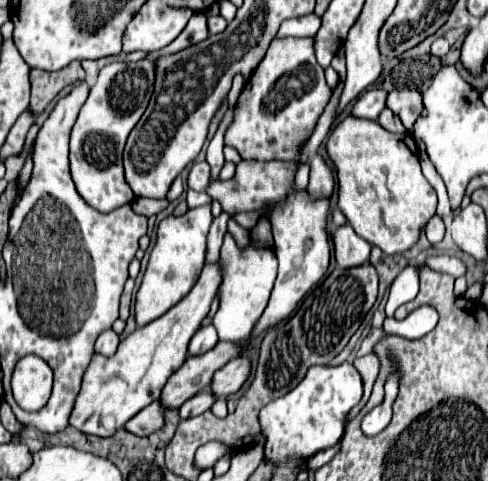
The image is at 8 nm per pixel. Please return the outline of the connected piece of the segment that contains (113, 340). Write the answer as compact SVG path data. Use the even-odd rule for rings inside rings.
M106 329L102 335L98 335L94 349L96 349L98 353L110 357L110 355L114 355L118 343L120 343L120 337L114 333L114 329Z

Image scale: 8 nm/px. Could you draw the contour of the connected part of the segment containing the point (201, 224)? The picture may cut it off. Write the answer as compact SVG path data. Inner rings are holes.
M202 205L196 209L188 209L180 217L166 217L158 225L156 245L150 253L150 261L142 279L142 285L136 293L136 325L146 325L158 317L162 317L170 307L174 307L194 285L198 273L206 263L206 235L212 223L210 205Z

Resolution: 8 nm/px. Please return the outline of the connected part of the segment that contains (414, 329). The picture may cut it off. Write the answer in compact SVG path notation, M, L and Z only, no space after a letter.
M422 305L402 321L398 321L394 317L392 319L386 317L382 328L386 333L392 333L392 335L400 335L400 337L406 337L406 339L420 339L428 331L432 331L436 327L436 323L438 323L436 309Z

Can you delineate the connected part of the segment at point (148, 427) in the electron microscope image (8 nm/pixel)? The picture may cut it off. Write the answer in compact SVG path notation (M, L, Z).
M158 401L150 403L146 409L142 409L142 413L136 413L126 425L124 429L128 433L134 433L138 437L146 437L154 431L158 431L162 427L164 419L162 419L162 407Z

